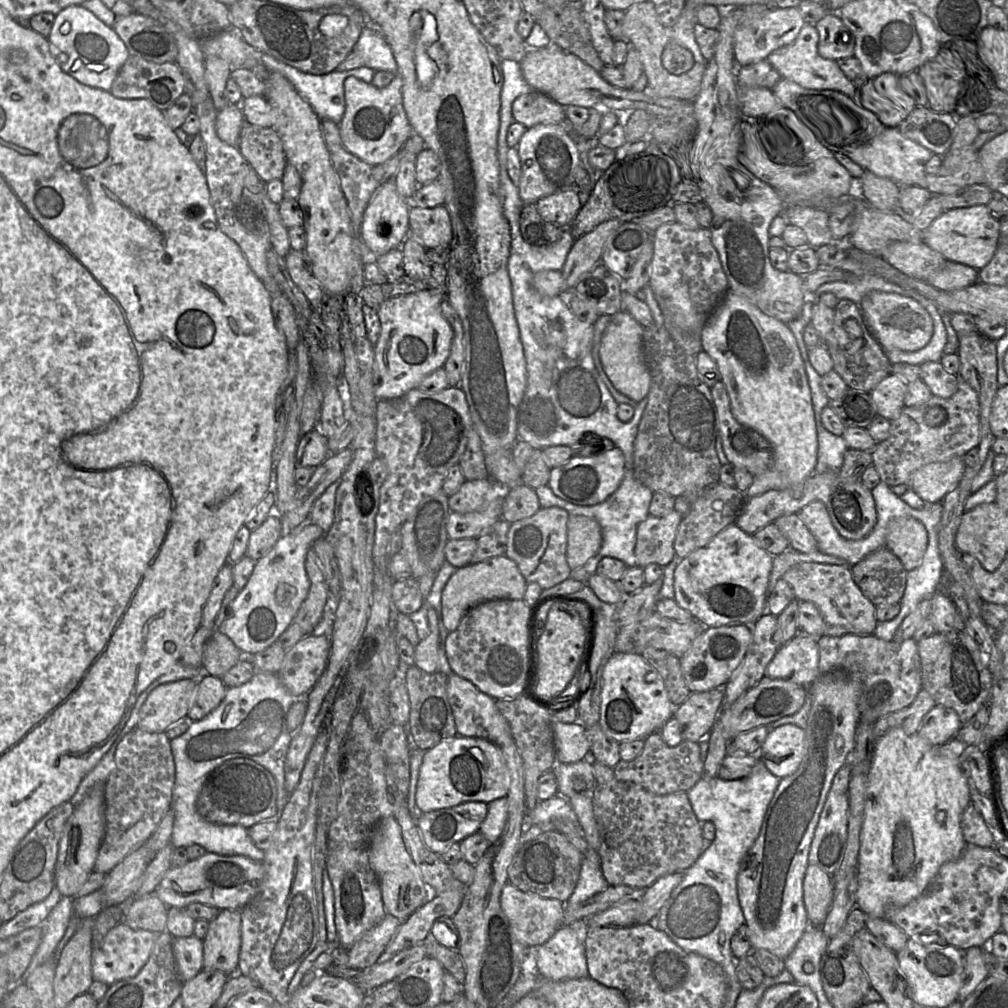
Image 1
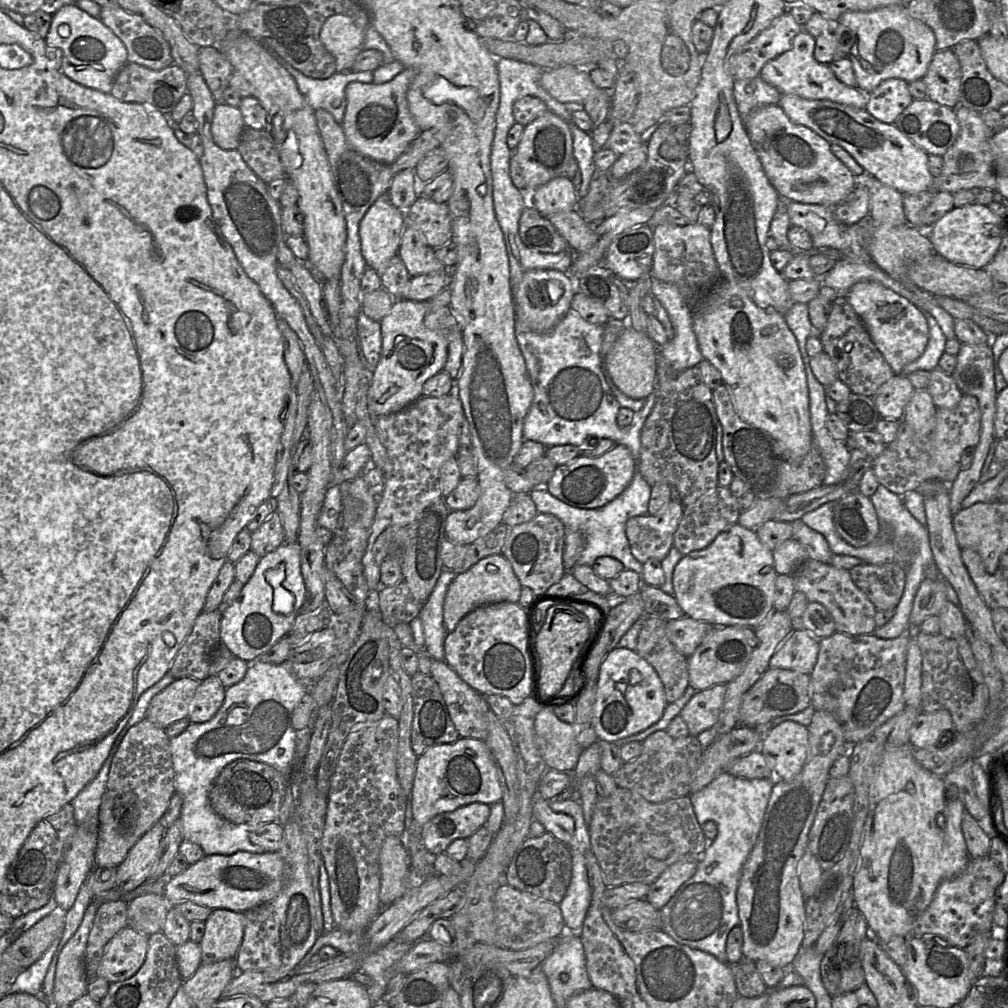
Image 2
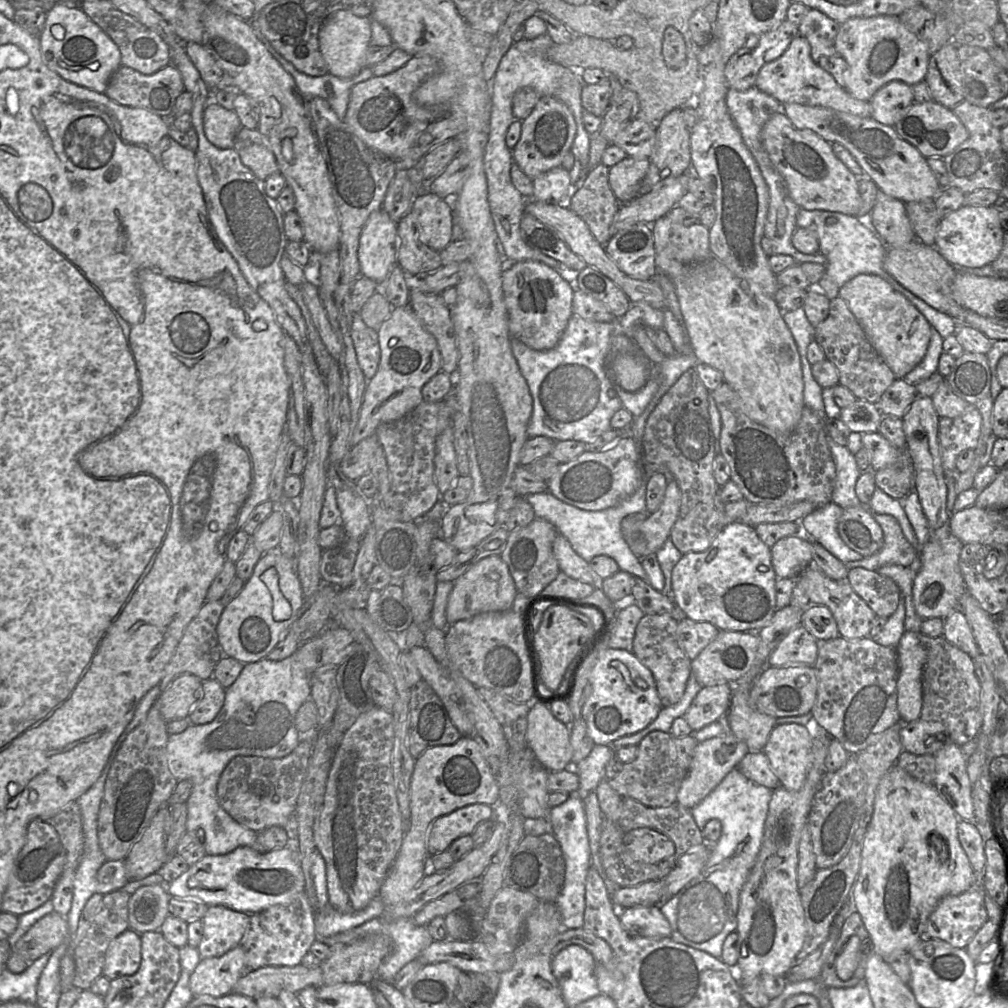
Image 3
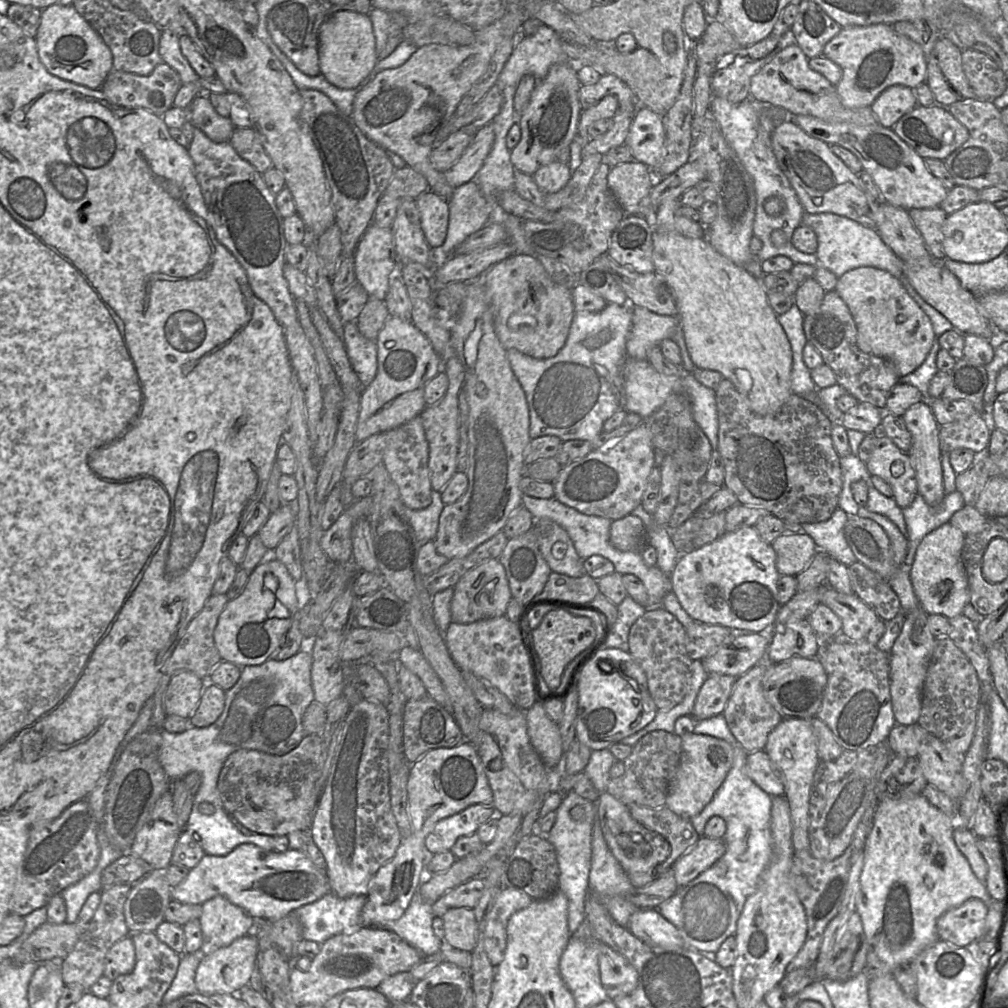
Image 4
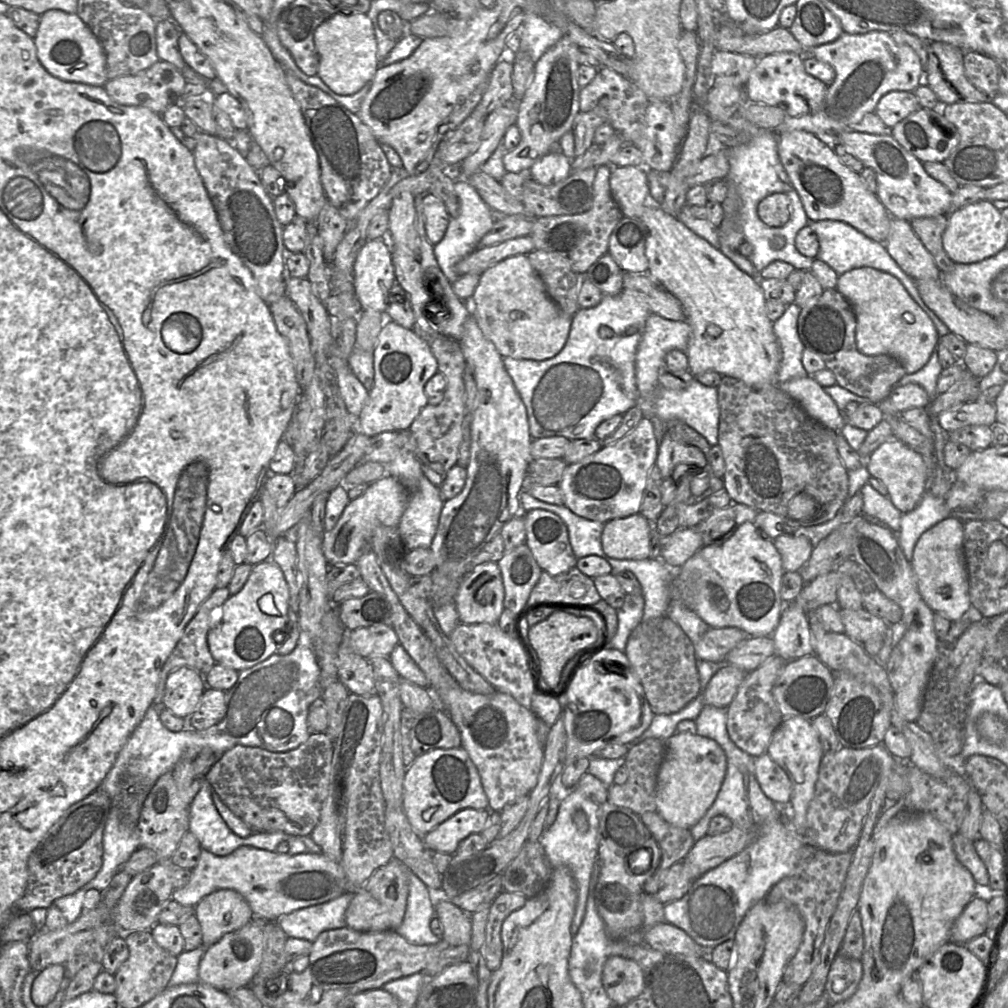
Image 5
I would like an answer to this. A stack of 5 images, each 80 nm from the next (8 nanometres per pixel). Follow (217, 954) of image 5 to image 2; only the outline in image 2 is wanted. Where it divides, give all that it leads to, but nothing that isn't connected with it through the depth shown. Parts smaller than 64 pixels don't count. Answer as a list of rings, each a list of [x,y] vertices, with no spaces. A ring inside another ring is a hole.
[[[235,959],[202,963],[183,987],[189,1001],[196,1007],[222,998],[222,993],[237,973]]]

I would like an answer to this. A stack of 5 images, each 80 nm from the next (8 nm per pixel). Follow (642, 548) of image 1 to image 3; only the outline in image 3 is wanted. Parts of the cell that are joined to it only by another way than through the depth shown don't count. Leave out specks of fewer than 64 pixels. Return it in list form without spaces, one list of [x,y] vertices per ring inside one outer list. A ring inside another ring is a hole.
[[[669,478],[658,509],[645,515],[634,513],[621,521],[624,540],[639,559],[657,553],[669,539],[671,529],[679,518],[681,492],[677,482]]]

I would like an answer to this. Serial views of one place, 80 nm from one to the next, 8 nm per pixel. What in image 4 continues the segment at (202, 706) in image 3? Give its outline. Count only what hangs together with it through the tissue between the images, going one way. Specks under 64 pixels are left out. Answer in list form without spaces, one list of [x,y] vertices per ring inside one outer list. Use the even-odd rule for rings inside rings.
[[[207,682],[200,702],[189,718],[190,726],[208,727],[213,724],[223,712],[224,705],[225,691]]]

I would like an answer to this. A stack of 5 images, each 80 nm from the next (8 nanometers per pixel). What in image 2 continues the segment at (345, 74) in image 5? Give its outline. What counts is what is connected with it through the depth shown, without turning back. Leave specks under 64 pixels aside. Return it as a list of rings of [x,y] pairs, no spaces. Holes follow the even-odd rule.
[[[334,14],[323,23],[320,38],[335,58],[336,71],[352,71],[357,55],[363,50],[365,29],[358,27],[346,15]]]

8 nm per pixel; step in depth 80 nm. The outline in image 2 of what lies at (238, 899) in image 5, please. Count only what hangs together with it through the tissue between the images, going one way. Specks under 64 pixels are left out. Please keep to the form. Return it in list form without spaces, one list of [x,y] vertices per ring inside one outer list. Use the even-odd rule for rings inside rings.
[[[213,909],[200,942],[202,963],[235,959],[244,935],[245,912]]]

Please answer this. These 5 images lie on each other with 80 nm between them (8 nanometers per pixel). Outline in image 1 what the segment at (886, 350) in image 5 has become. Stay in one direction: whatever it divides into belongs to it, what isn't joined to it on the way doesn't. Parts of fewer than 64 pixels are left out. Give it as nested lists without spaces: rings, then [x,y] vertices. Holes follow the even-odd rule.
[[[871,291],[859,304],[873,336],[884,350],[917,351],[932,338],[934,325],[927,310],[914,298],[881,291]]]

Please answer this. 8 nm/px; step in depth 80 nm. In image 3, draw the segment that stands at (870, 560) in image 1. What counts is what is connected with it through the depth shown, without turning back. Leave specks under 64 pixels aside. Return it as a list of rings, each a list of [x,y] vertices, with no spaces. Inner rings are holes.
[[[848,569],[847,580],[876,616],[889,618],[897,609],[900,589],[896,583],[874,570]]]

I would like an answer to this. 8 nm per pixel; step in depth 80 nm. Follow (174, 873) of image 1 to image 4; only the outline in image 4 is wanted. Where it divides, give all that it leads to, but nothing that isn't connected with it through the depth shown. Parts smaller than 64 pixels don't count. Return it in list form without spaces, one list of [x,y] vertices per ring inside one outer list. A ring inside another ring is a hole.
[[[251,843],[240,844],[225,856],[205,854],[185,880],[171,888],[172,899],[187,904],[202,905],[215,896],[224,896],[256,921],[279,920],[329,892],[326,870],[318,868],[303,851],[263,850]]]

